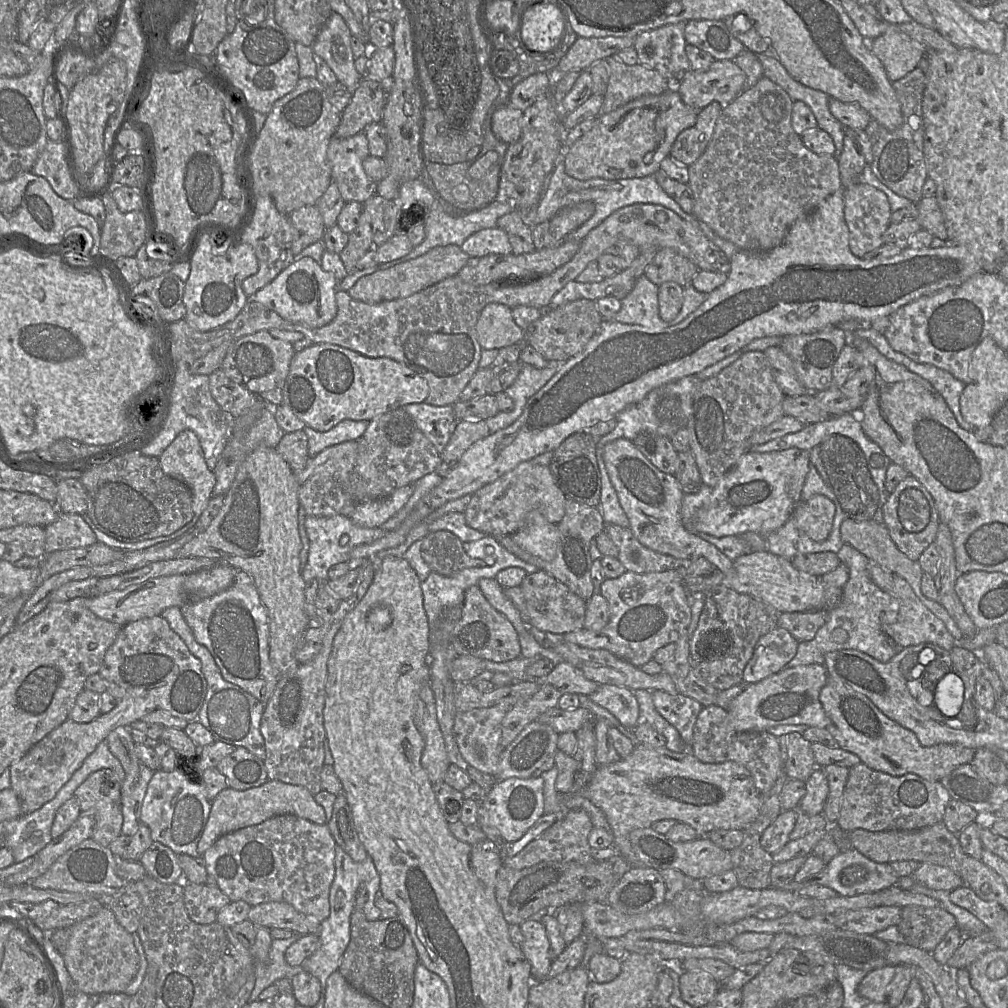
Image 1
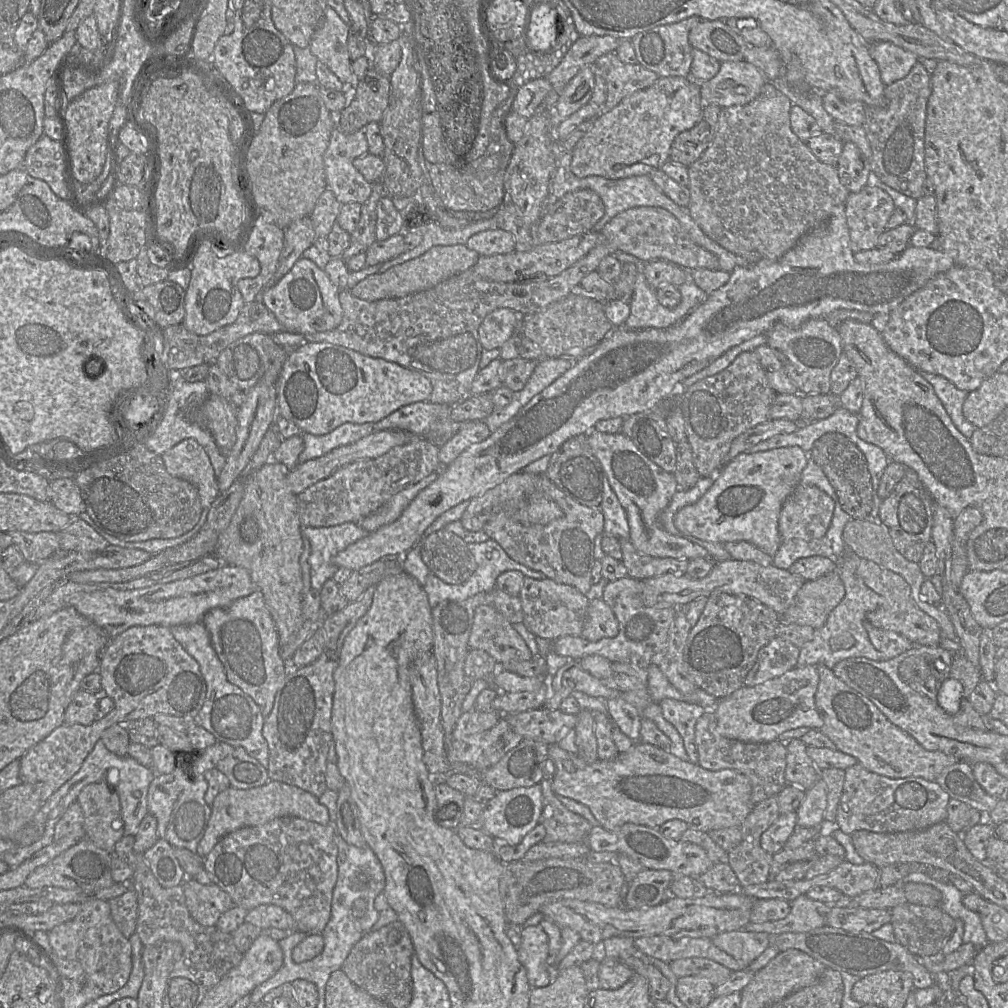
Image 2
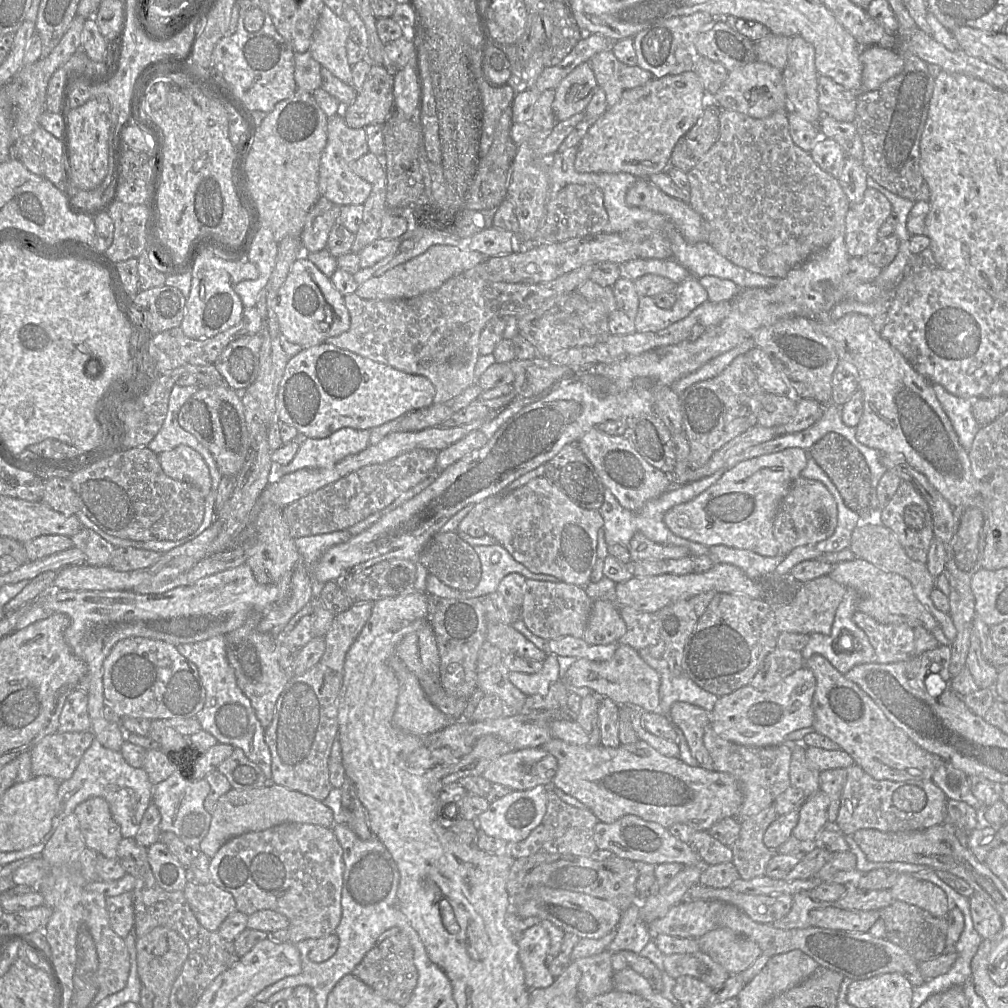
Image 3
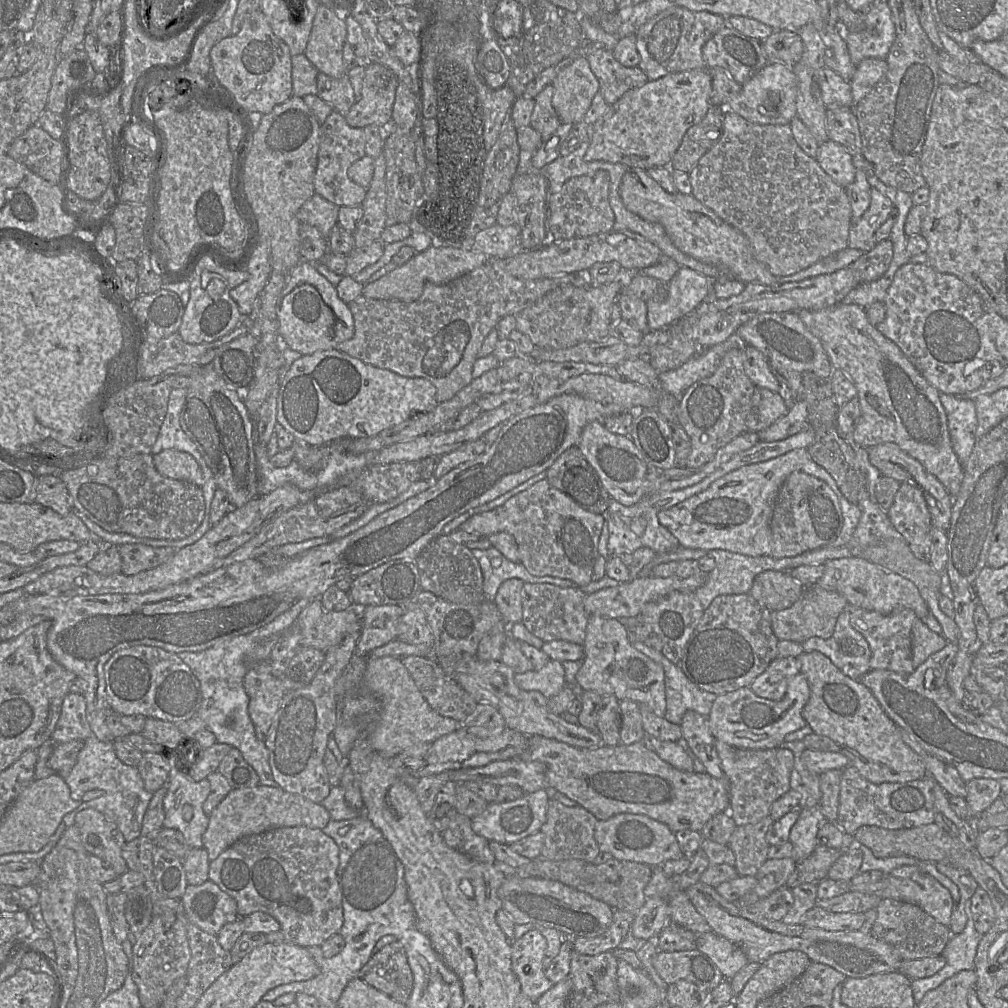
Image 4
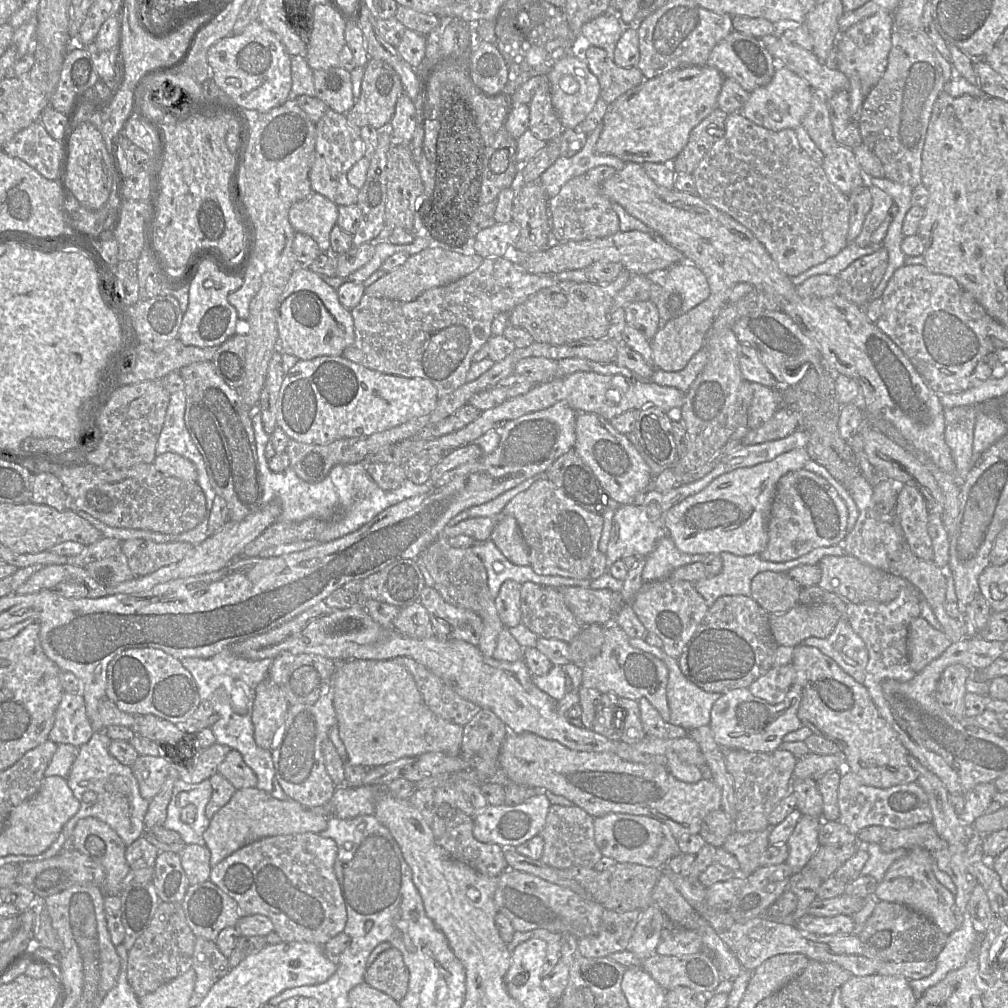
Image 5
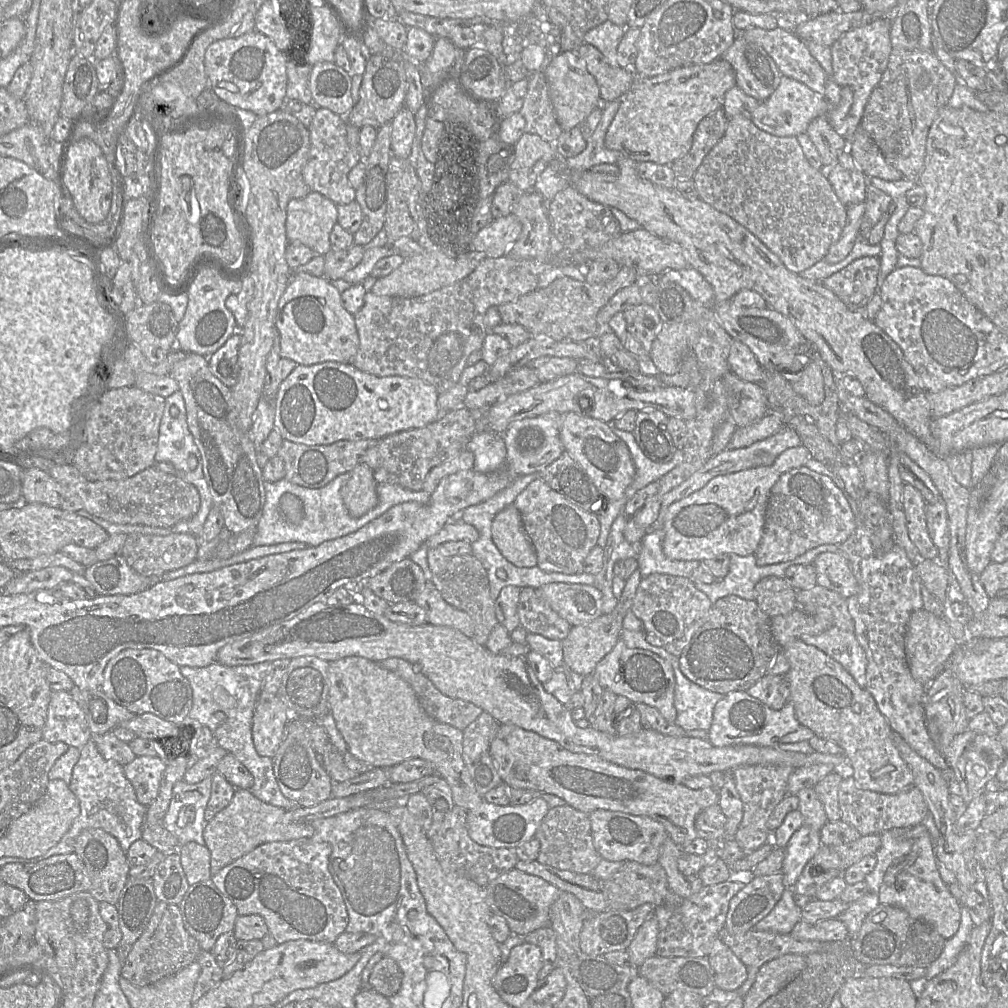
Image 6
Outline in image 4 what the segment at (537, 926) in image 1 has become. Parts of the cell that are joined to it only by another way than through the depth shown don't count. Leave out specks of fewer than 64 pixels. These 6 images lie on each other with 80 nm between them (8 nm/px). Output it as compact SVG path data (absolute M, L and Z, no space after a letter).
M536 929L528 931L512 944L513 972L523 994L534 1003L553 986L543 970L546 949L547 940Z

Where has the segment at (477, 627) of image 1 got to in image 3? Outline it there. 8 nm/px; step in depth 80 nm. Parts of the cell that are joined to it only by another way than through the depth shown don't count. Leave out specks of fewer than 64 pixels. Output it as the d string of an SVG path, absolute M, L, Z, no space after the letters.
M488 623L486 641L499 648L503 655L513 653L542 663L547 657L543 650L508 624Z

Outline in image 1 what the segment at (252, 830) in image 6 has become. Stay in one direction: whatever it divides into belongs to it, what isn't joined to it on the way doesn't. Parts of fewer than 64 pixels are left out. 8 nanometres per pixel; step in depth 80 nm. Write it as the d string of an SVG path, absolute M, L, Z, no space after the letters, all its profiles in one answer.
M268 780L259 787L247 790L235 790L228 786L211 801L211 811L197 850L202 856L221 836L285 814L295 815L319 825L327 823L324 808L316 802L314 795L304 786L292 785L279 780Z

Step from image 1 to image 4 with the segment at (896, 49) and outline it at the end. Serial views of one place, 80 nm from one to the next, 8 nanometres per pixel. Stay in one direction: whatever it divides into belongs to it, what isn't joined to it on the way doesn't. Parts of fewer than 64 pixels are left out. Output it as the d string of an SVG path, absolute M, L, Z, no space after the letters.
M866 58L857 66L850 81L853 107L882 79L888 69L886 59Z

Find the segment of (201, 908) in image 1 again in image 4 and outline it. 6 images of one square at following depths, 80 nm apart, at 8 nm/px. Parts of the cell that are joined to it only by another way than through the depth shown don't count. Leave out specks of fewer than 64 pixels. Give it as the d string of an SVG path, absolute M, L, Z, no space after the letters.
M210 879L201 885L188 884L181 897L181 901L188 921L211 935L217 936L224 924L239 917L237 913L237 903L234 898L224 892Z

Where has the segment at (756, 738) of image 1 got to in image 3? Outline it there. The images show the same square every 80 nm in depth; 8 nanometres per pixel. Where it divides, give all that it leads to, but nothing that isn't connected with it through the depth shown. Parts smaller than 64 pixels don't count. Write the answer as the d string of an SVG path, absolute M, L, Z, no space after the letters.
M711 725L705 728L703 743L713 760L713 771L729 773L741 788L743 802L737 816L739 821L754 816L771 806L775 799L791 786L789 767L792 752L785 744L770 747L739 745L720 738Z

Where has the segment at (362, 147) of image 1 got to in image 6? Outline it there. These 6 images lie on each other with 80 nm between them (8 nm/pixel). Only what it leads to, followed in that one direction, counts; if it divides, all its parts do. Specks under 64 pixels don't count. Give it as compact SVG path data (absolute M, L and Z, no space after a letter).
M317 108L308 130L310 148L302 171L304 182L310 191L320 193L336 205L346 205L355 201L356 190L350 185L348 174L364 159L360 154L359 146L352 147L347 141L345 117L336 115L326 108Z

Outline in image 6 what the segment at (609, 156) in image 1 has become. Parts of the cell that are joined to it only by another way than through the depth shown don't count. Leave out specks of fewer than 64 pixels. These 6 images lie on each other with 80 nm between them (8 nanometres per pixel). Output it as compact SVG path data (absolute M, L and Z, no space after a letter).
M721 58L708 64L682 66L651 78L635 79L620 98L604 145L636 162L671 165L689 152L699 122L722 108L725 93L735 85L733 68Z

